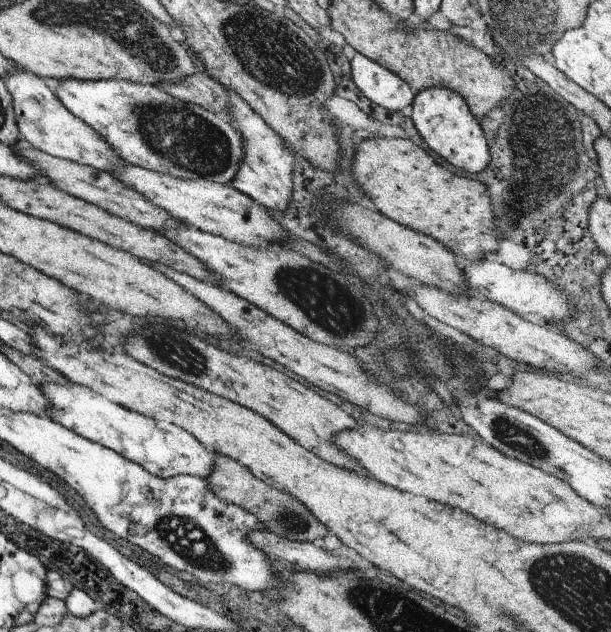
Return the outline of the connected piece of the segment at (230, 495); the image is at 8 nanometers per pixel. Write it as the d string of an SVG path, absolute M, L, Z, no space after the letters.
M214 455L212 472L205 480L208 482L208 488L210 488L210 492L214 496L224 502L240 506L240 508L255 516L258 522L264 524L265 528L268 528L268 531L275 535L282 536L289 541L300 542L311 542L316 538L323 539L325 537L326 528L322 524L318 524L318 520L296 498L292 498L286 492L280 492L280 490L264 484L255 476L252 476L248 468L227 456Z

